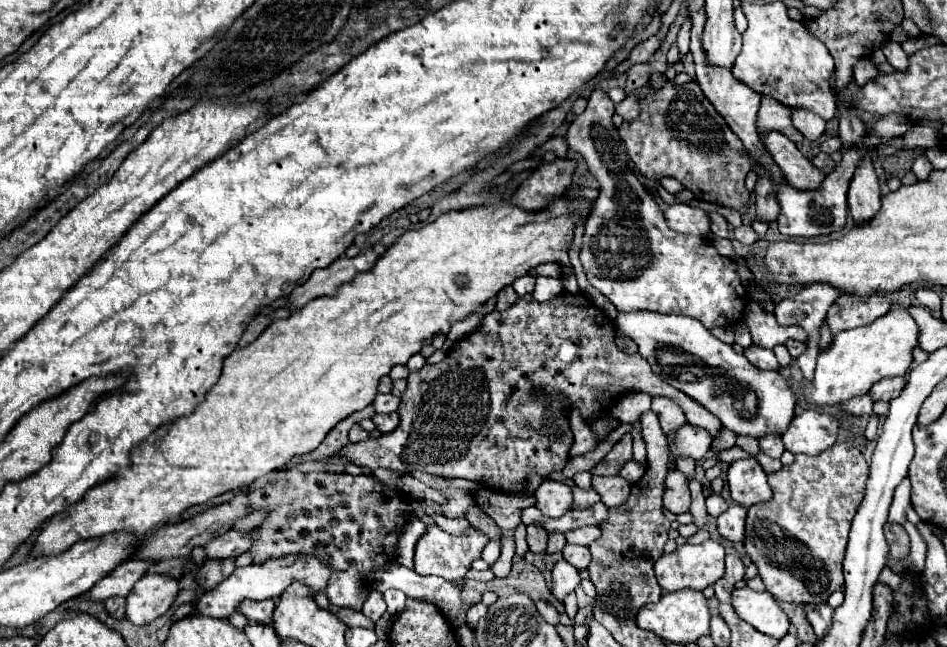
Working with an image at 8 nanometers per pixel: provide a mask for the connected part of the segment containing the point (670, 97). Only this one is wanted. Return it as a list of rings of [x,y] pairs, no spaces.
[[[695,81],[685,85],[665,83],[661,91],[649,91],[639,103],[641,115],[619,127],[627,153],[647,179],[673,177],[691,189],[701,201],[743,211],[749,203],[745,175],[753,169],[741,139],[727,127],[725,119],[707,101]]]

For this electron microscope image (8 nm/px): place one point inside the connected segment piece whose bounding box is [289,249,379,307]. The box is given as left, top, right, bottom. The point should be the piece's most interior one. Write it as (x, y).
(325, 281)

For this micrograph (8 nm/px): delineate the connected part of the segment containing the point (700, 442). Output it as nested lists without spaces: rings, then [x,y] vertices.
[[[685,423],[673,435],[665,435],[665,437],[667,437],[669,461],[677,461],[679,457],[689,457],[693,461],[701,461],[701,459],[705,459],[705,455],[709,453],[709,447],[713,443],[713,437],[705,429],[691,425],[691,423]]]

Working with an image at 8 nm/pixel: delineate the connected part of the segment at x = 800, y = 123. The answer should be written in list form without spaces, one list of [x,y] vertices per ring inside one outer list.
[[[793,109],[791,117],[793,117],[793,125],[809,141],[819,139],[823,135],[823,131],[825,131],[825,121],[819,115],[815,115],[815,113],[807,111],[807,109]]]

